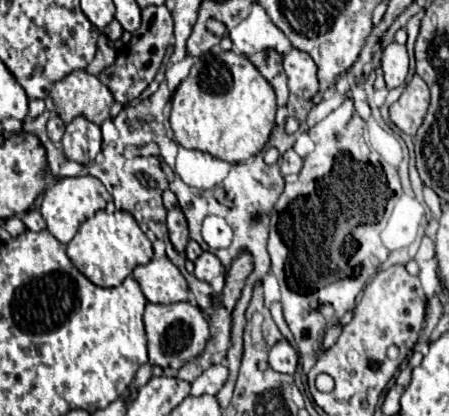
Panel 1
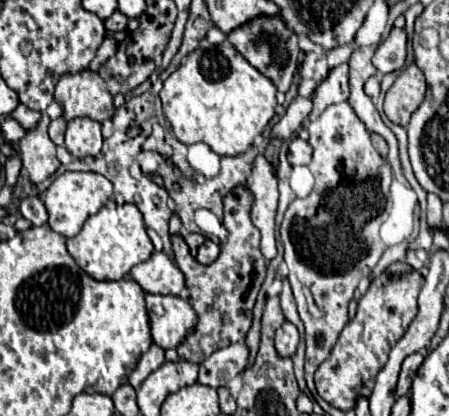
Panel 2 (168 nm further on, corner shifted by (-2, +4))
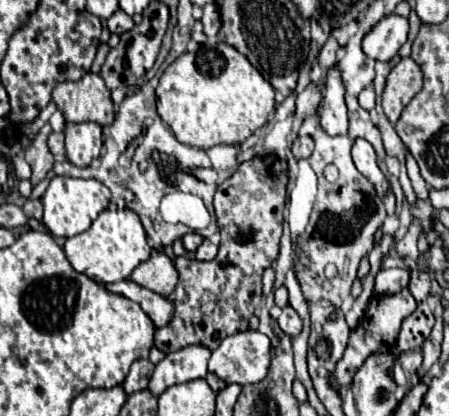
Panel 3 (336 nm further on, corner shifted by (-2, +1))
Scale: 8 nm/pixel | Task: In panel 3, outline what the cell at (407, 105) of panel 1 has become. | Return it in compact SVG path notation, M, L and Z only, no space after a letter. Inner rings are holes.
M405 57L387 75L383 91L383 111L391 123L397 123L403 107L421 91L423 73L419 65Z

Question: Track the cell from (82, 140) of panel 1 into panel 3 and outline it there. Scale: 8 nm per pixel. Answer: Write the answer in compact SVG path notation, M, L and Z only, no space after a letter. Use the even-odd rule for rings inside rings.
M67 123L65 125L65 151L67 159L77 167L87 167L99 157L103 145L101 125L97 123Z

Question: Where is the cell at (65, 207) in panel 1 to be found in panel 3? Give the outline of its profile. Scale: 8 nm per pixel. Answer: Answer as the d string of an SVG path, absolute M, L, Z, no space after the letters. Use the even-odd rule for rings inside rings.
M53 177L47 191L41 197L43 203L43 225L55 237L73 237L89 229L93 219L107 209L111 191L97 179L73 179L73 177Z

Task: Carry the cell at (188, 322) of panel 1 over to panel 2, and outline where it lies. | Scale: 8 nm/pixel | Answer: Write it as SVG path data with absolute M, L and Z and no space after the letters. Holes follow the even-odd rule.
M147 294L145 300L151 322L151 336L159 348L177 348L195 330L199 316L189 300L155 294Z

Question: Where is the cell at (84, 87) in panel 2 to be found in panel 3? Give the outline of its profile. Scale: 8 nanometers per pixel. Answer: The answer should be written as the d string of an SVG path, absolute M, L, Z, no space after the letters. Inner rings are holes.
M87 73L79 81L59 83L53 89L53 101L65 115L67 123L93 121L99 125L111 125L115 119L109 89L95 73Z

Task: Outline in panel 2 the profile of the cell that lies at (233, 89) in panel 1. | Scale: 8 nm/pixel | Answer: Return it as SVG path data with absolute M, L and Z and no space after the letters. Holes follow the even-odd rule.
M223 42L207 50L197 48L195 52L191 52L185 58L185 62L163 82L163 90L159 96L163 102L163 112L177 140L181 140L183 144L203 142L219 156L237 156L247 152L255 136L263 134L269 120L275 116L275 94L277 88L273 86L273 82L267 76L263 76L257 68L253 68L229 42Z

